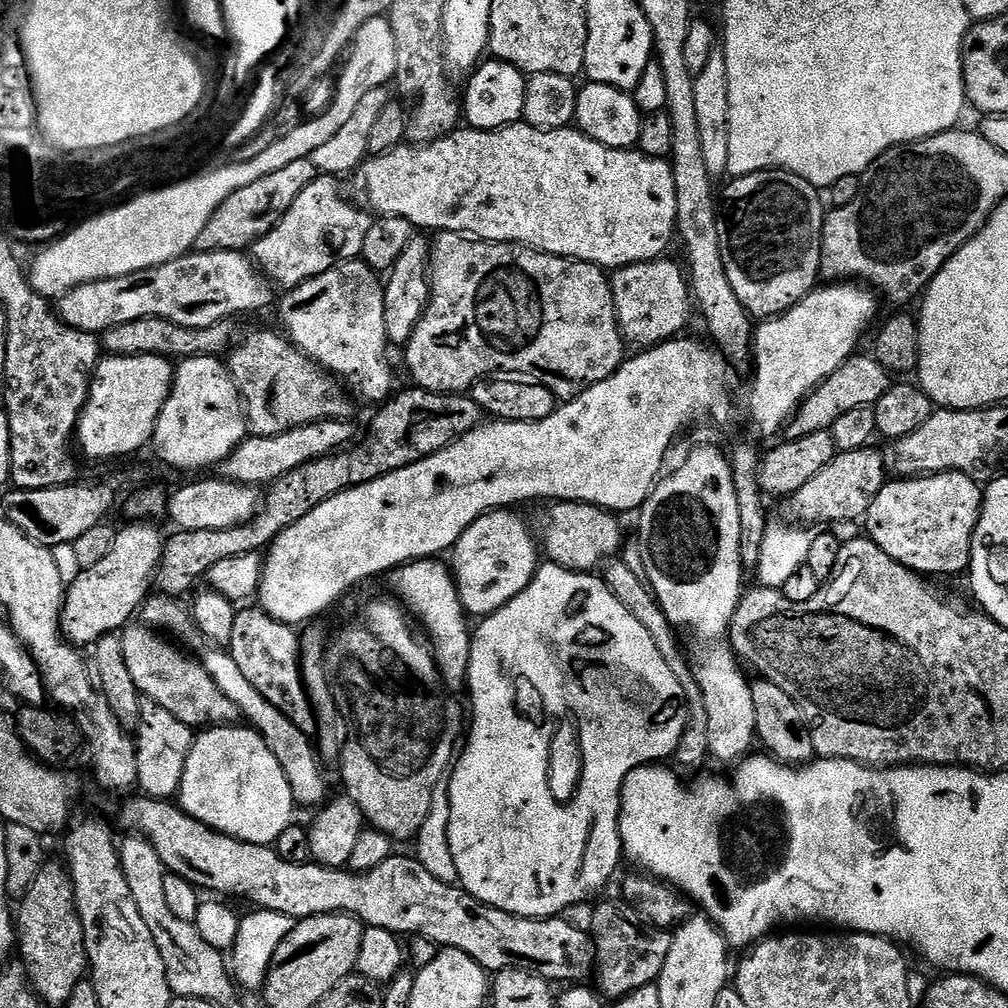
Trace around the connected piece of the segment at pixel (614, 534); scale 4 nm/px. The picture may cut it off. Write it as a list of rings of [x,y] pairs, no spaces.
[[[561,500],[547,505],[548,513],[544,516],[544,540],[542,536],[542,552],[548,555],[551,563],[557,564],[559,568],[571,568],[573,570],[596,570],[605,562],[613,559],[621,551],[625,543],[624,532],[613,513],[607,512],[605,508],[599,508],[593,504],[580,504],[577,500]]]

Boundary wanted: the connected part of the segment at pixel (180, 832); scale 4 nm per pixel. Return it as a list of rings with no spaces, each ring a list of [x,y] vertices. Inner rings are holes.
[[[139,794],[133,800],[125,802],[125,808],[121,810],[120,820],[122,823],[131,829],[133,833],[141,836],[147,836],[150,843],[158,850],[158,854],[162,858],[165,869],[168,872],[178,874],[182,878],[189,880],[191,884],[195,884],[197,889],[205,890],[209,888],[212,892],[230,892],[234,896],[248,896],[253,900],[255,907],[260,910],[267,910],[270,912],[281,912],[287,916],[291,916],[293,921],[305,920],[311,916],[321,916],[322,914],[330,914],[331,912],[351,912],[353,915],[359,917],[360,921],[369,928],[385,928],[397,934],[415,934],[417,936],[425,936],[439,945],[440,948],[453,948],[454,950],[462,950],[462,954],[470,954],[470,958],[474,958],[474,962],[478,962],[484,967],[485,972],[495,974],[506,970],[507,968],[528,968],[534,974],[538,974],[542,978],[546,978],[549,982],[557,982],[556,980],[584,980],[593,975],[596,966],[596,948],[592,945],[591,935],[587,931],[584,932],[576,924],[571,924],[570,921],[564,920],[563,915],[547,916],[545,920],[542,918],[526,918],[525,916],[515,916],[506,910],[498,910],[492,904],[482,902],[478,898],[474,898],[470,893],[465,892],[463,888],[456,884],[447,884],[438,878],[434,878],[434,874],[430,874],[430,870],[426,870],[426,866],[422,866],[419,860],[413,858],[411,855],[400,856],[400,854],[393,854],[390,858],[386,858],[386,862],[382,862],[378,866],[374,866],[374,870],[369,872],[354,872],[345,870],[344,868],[327,868],[324,864],[317,864],[309,862],[306,864],[295,864],[294,862],[286,862],[286,858],[282,858],[276,853],[275,847],[266,844],[248,844],[245,840],[239,840],[233,836],[227,836],[221,832],[215,832],[210,826],[206,826],[202,822],[198,822],[183,808],[177,806],[175,803],[167,804],[167,799],[153,798],[148,794]]]

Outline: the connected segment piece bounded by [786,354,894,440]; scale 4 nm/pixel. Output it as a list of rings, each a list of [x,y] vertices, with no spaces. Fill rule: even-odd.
[[[853,354],[830,378],[825,380],[813,390],[797,408],[795,416],[786,425],[787,439],[797,440],[806,434],[818,434],[827,432],[846,414],[849,410],[854,410],[858,406],[874,406],[886,390],[890,390],[894,383],[893,373],[888,372],[876,361],[875,355],[860,356]]]

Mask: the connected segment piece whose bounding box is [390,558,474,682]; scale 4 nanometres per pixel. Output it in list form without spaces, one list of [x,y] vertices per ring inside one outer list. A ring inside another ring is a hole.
[[[429,558],[427,560],[412,560],[409,564],[401,564],[391,573],[392,588],[395,595],[402,601],[403,607],[417,621],[424,623],[427,639],[430,641],[444,674],[445,681],[468,679],[468,663],[472,653],[473,629],[467,628],[470,617],[464,611],[462,598],[456,589],[456,578],[452,569],[443,559]],[[440,620],[456,620],[456,624],[440,624]]]

